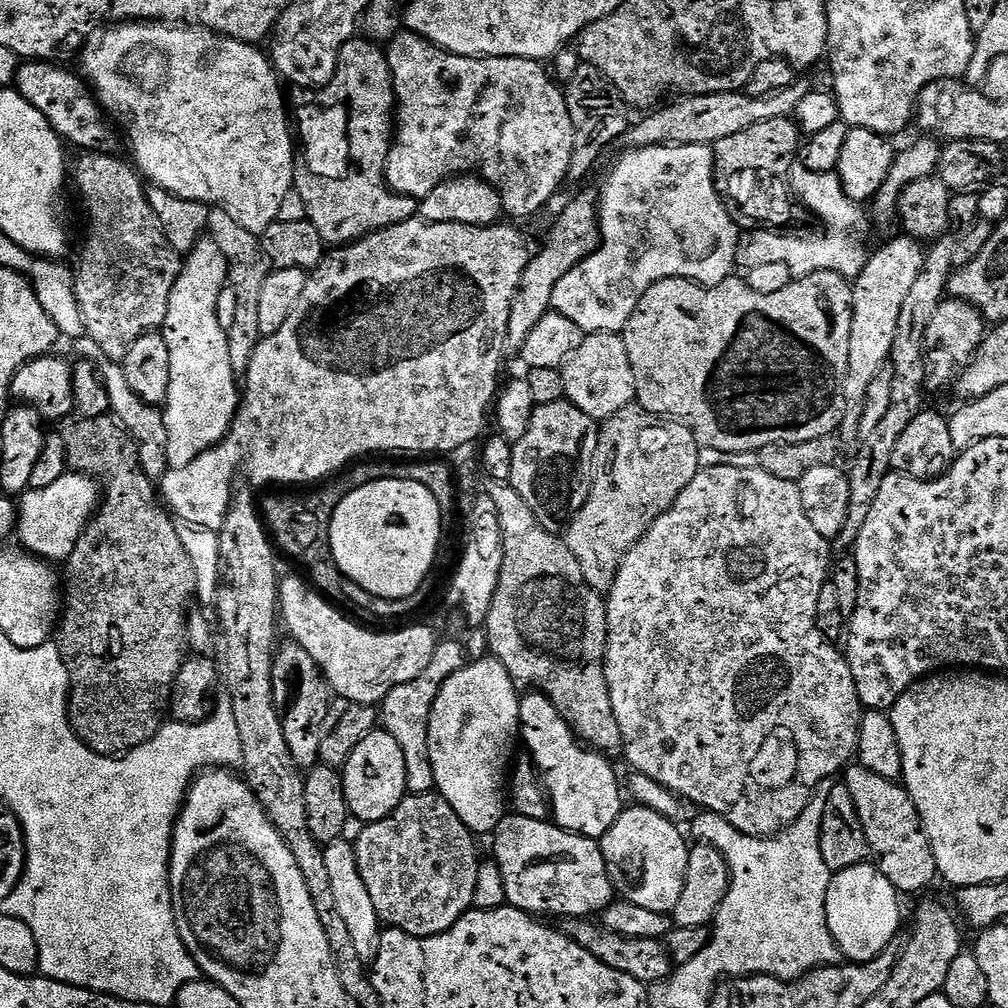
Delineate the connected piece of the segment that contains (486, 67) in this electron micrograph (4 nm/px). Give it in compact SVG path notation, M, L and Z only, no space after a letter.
M407 30L400 31L387 45L386 55L392 71L392 88L396 92L396 107L394 109L394 139L392 149L386 162L384 177L388 179L388 187L399 196L409 196L414 201L427 198L432 190L443 180L454 176L471 174L479 176L489 183L501 196L503 211L509 216L532 216L540 212L552 200L552 195L568 180L570 158L574 154L574 122L570 122L570 110L566 106L566 98L561 85L551 75L544 73L545 65L539 60L514 58L513 56L459 56L447 52L444 48L423 40L416 33Z

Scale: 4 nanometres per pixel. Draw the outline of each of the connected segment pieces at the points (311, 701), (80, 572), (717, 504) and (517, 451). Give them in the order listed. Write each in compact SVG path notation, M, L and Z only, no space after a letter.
M288 642L285 648L283 645L277 651L273 659L272 681L286 746L290 746L290 754L294 754L294 762L299 768L315 768L320 763L322 738L326 738L326 714L334 699L328 679L300 644Z
M111 414L98 418L86 418L85 416L71 415L66 420L59 421L58 434L62 442L66 442L66 454L68 466L73 472L83 472L85 476L91 476L102 484L102 499L98 505L98 511L88 522L88 527L78 538L74 546L74 554L70 554L66 561L66 567L62 572L62 619L58 624L58 643L60 654L64 658L64 664L68 668L68 721L72 723L72 729L76 731L76 737L85 744L91 752L100 756L122 756L124 753L150 742L154 734L166 723L166 717L170 712L172 702L172 687L174 678L178 678L178 670L183 666L190 652L188 642L188 617L196 596L196 579L194 578L194 566L190 563L190 557L186 555L186 546L182 546L182 538L178 538L176 529L177 521L170 515L169 509L162 503L158 495L158 488L154 485L153 477L144 473L140 465L136 444L130 438L130 434L120 425L120 419Z
M738 464L701 468L690 486L678 494L674 506L624 556L612 588L606 593L608 649L604 669L614 718L618 718L618 730L622 730L624 739L622 756L628 759L633 773L658 782L677 797L697 804L697 809L726 818L742 834L777 836L806 810L822 781L832 780L835 772L843 773L849 767L856 756L862 705L847 655L841 649L839 652L835 643L825 641L816 621L818 594L822 594L822 586L830 580L829 540L822 538L810 518L806 518L800 485L795 479L774 478L774 474L766 474L758 466L739 468Z
M567 398L558 402L538 404L530 418L530 427L526 430L526 434L522 434L522 438L513 443L512 449L514 470L510 486L524 499L526 506L534 510L538 522L542 522L546 530L557 534L563 533L572 517L578 514L578 510L582 510L582 506L586 506L592 489L594 479L592 460L594 464L598 456L598 436L594 431L594 422L586 414L582 414L582 410L578 410L578 406L571 404Z

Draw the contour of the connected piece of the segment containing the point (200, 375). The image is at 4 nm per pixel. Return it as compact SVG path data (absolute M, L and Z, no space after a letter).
M206 236L196 244L192 252L187 253L181 265L180 277L171 291L170 306L167 308L166 322L162 329L170 353L170 387L162 411L166 434L169 435L167 460L171 471L190 466L202 453L223 441L239 408L238 376L230 360L227 329L222 326L218 314L220 300L228 283L226 258L223 257L222 250L214 245L211 237Z

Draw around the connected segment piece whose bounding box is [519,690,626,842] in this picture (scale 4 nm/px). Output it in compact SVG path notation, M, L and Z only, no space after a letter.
M535 690L525 691L520 698L519 739L522 741L523 747L524 744L528 747L527 755L536 765L536 770L540 773L541 780L544 781L544 790L550 801L550 816L554 823L559 828L563 828L565 832L573 832L599 842L606 834L606 830L610 830L610 826L614 826L614 822L618 822L618 814L626 807L622 780L620 784L615 770L612 769L613 761L603 752L586 746L584 741L576 735L576 731L566 722L566 718L562 718L562 714L556 709L554 702L550 702L550 698L543 692Z

